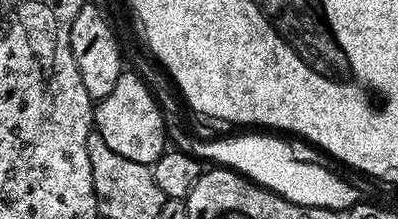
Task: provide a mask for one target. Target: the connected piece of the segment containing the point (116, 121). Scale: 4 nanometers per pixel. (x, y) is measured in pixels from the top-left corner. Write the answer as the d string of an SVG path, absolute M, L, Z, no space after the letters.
M122 72L119 80L115 80L115 88L107 92L93 107L93 125L95 133L103 136L103 144L111 148L111 152L119 152L123 160L135 160L135 164L143 164L152 167L159 156L163 156L167 149L166 115L162 111L161 104L155 97L154 91L148 81L141 74L129 74Z

